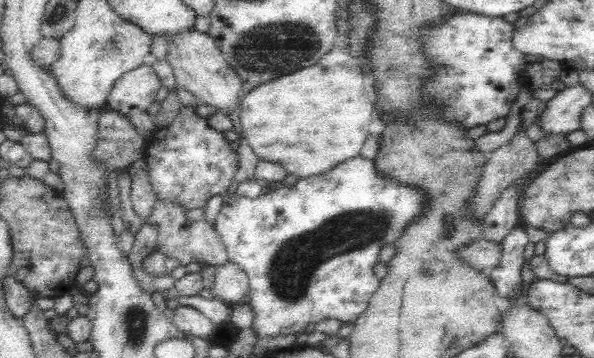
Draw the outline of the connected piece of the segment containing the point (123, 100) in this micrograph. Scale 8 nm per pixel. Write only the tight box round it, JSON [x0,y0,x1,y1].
[107,63,161,113]

